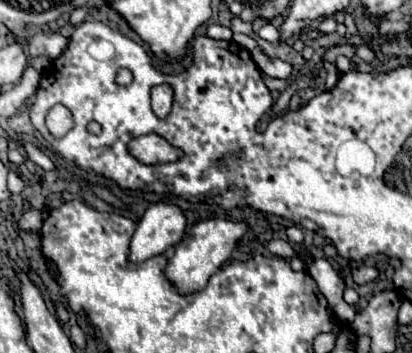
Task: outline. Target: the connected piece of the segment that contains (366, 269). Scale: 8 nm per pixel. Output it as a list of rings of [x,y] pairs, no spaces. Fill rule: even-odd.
[[[359,266],[351,270],[351,276],[355,280],[355,284],[359,286],[373,282],[379,276],[379,271],[372,266]]]

